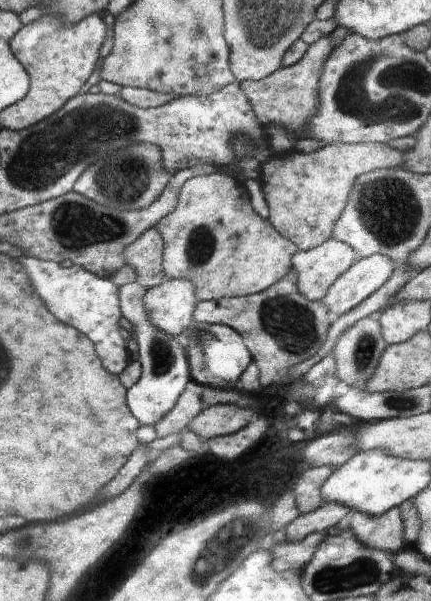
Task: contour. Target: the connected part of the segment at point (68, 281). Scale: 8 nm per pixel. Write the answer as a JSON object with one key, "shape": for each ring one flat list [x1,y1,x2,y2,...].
{"shape":[[39,255,19,259,29,270,33,283,37,283,37,291,41,291,41,297,49,303,49,307,53,307,53,313,59,319,65,319,65,323,85,331,97,343,97,349,101,351,101,359,105,359,105,367,109,367,109,371,121,376,133,360,121,327,124,311,120,286,110,277,97,275,96,272,89,271,88,268,77,263,70,268,65,268,59,262]]}

